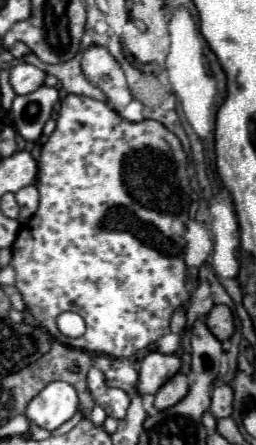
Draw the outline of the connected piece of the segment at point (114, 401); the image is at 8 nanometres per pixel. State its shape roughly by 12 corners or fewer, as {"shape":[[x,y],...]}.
{"shape":[[106,387],[96,403],[108,417],[122,419],[130,405],[126,391]]}

